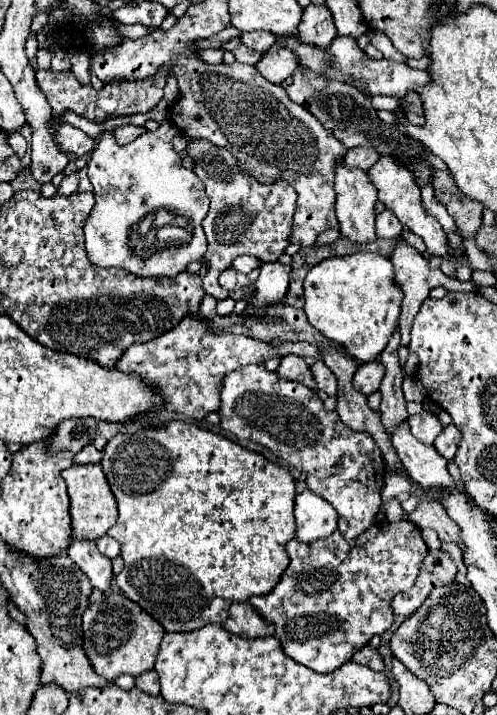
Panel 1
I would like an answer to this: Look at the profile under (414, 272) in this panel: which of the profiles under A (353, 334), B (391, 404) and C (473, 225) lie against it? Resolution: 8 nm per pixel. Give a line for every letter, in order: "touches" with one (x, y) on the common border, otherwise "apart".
A: touches (400, 286)
B: touches (400, 335)
C: apart

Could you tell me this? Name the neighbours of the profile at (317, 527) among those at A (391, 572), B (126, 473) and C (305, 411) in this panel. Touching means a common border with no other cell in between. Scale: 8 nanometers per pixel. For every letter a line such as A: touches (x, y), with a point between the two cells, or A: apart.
A: touches (316, 539)
B: touches (294, 516)
C: touches (329, 503)

